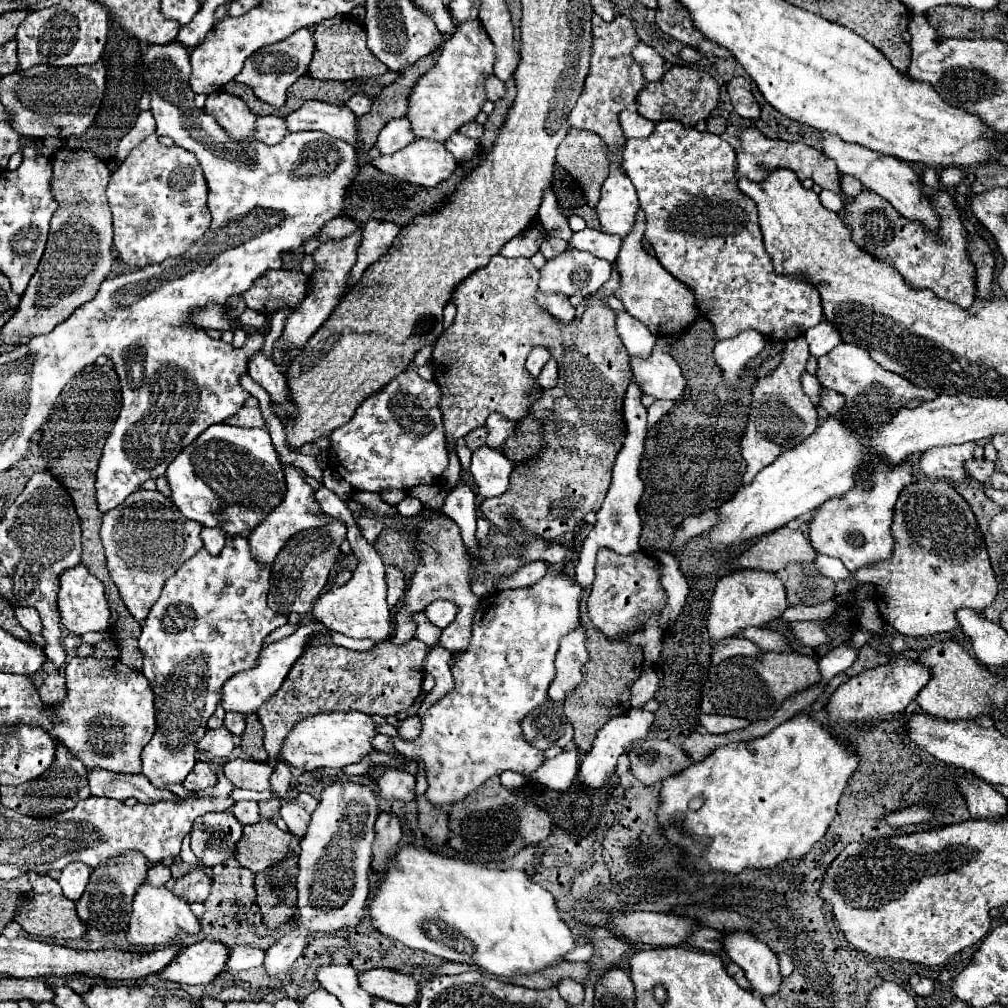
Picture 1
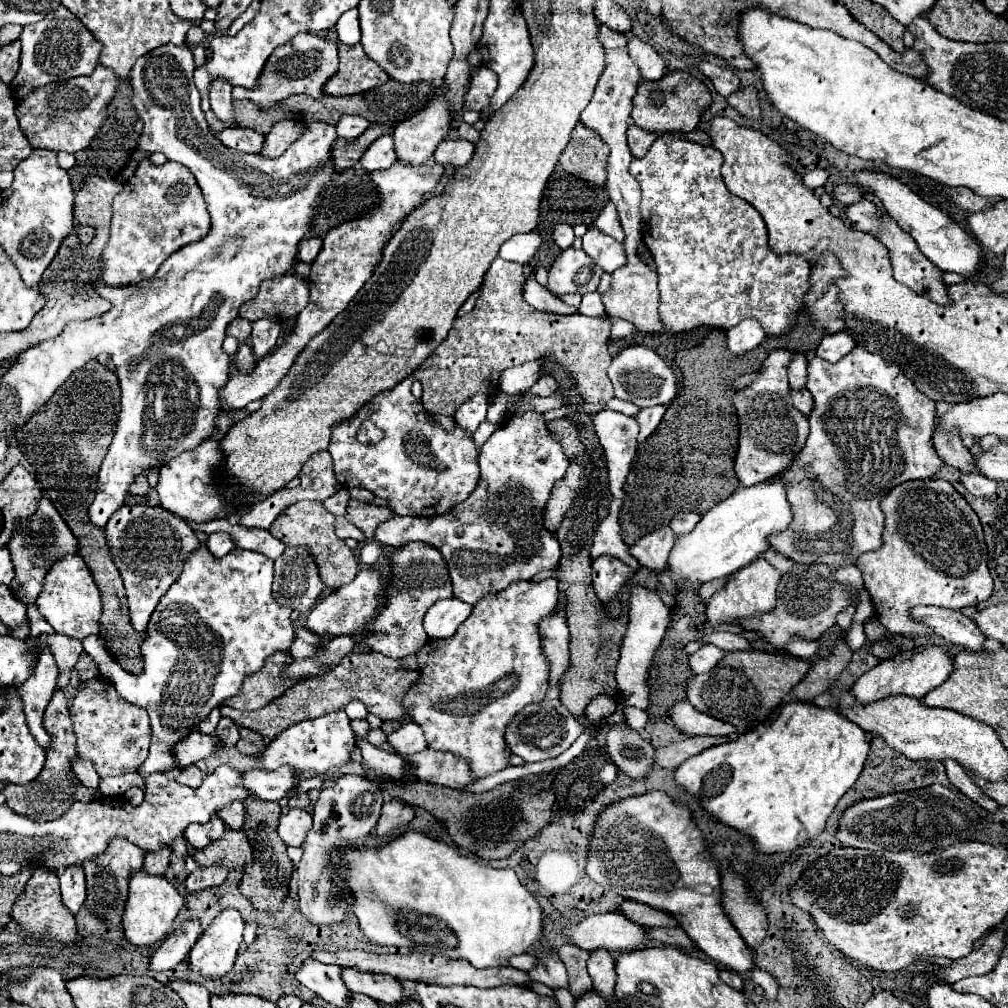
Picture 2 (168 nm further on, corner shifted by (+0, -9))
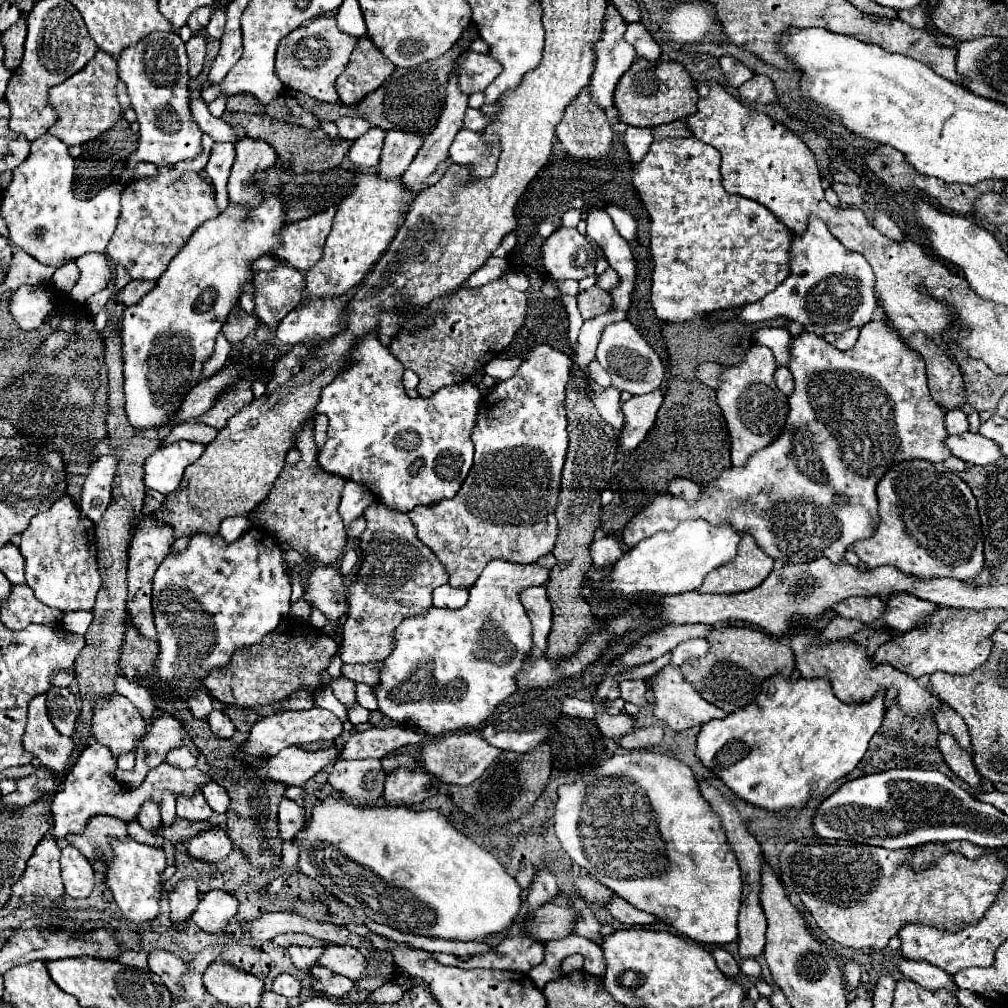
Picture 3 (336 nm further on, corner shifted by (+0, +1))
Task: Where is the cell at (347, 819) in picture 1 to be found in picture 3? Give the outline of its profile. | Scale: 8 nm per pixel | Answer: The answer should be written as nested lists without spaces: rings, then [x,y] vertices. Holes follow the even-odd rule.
[[[337,760],[329,772],[329,784],[357,806],[373,806],[383,796],[385,770],[379,760]]]

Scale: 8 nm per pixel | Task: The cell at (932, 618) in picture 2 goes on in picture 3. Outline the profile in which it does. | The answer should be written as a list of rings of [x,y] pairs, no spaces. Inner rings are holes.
[[[899,592],[899,594],[893,594],[891,600],[887,600],[883,620],[891,628],[907,632],[907,630],[923,624],[925,616],[933,614],[937,608],[939,606],[935,606],[933,602],[915,598],[909,592]]]

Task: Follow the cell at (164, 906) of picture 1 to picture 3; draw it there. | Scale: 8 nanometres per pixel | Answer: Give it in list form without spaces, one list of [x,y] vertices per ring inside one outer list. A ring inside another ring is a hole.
[[[131,836],[125,838],[109,838],[113,848],[113,860],[105,872],[105,884],[109,886],[115,902],[119,904],[121,912],[131,922],[147,922],[159,914],[159,900],[161,900],[161,874],[167,868],[165,852],[157,846],[141,844]]]

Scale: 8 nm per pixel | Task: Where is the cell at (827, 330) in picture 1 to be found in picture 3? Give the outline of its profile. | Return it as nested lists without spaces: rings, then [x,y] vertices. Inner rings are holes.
[[[849,328],[845,330],[843,334],[825,334],[823,338],[833,344],[837,350],[849,350],[855,346],[857,342],[857,336],[859,336],[859,328]]]

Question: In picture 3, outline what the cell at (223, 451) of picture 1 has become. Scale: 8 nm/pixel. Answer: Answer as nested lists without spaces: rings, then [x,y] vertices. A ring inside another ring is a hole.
[[[179,440],[173,444],[159,446],[145,462],[143,462],[143,482],[149,490],[157,490],[161,494],[171,494],[179,488],[183,472],[187,464],[193,464],[205,446],[189,440]]]

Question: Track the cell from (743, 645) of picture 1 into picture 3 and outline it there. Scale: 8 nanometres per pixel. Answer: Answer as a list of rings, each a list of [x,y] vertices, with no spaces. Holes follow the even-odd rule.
[[[693,638],[693,640],[685,640],[681,644],[675,646],[675,650],[671,652],[671,664],[675,666],[681,666],[685,660],[689,660],[691,656],[703,656],[707,654],[709,650],[709,644],[703,640],[703,638]]]

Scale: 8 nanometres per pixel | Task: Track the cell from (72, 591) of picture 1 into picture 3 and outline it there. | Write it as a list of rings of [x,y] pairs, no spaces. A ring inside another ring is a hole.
[[[65,496],[47,512],[31,518],[29,528],[21,534],[19,550],[25,558],[25,580],[37,600],[63,612],[93,610],[95,594],[101,588],[97,570],[93,522],[81,514],[77,504]]]

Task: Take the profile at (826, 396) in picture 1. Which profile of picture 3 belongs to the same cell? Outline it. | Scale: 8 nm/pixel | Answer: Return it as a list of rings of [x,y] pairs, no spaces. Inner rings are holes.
[[[779,366],[779,368],[775,370],[773,378],[775,378],[777,388],[779,388],[785,396],[789,396],[789,394],[793,392],[793,378],[791,378],[791,372],[789,372],[785,366]]]

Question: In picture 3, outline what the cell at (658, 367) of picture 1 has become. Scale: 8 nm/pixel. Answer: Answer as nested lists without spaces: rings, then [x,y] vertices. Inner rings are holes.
[[[627,320],[613,322],[603,328],[601,342],[597,348],[597,362],[609,372],[613,386],[619,390],[625,390],[629,394],[647,394],[651,390],[657,390],[665,378],[665,368],[663,368],[659,356],[643,340],[643,336],[637,332],[637,328],[633,324],[629,324]]]

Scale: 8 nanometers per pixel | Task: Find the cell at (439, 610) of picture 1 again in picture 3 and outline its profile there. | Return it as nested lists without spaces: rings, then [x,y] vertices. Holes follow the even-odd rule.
[[[443,584],[433,590],[433,606],[437,608],[463,608],[467,604],[467,590]]]

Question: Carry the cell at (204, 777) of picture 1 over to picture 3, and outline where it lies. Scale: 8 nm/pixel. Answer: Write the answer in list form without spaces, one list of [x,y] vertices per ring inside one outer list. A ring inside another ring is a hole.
[[[179,746],[179,748],[169,750],[167,764],[171,764],[171,766],[177,766],[177,768],[185,770],[185,768],[193,768],[193,766],[197,764],[197,758],[189,752],[189,748],[187,748],[187,746]]]

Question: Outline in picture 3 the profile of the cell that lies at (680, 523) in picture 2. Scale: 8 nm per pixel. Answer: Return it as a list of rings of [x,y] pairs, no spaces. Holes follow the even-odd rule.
[[[673,478],[673,482],[669,482],[669,494],[679,496],[683,500],[687,500],[689,504],[697,502],[701,492],[701,486],[697,482],[693,482],[691,478]]]

